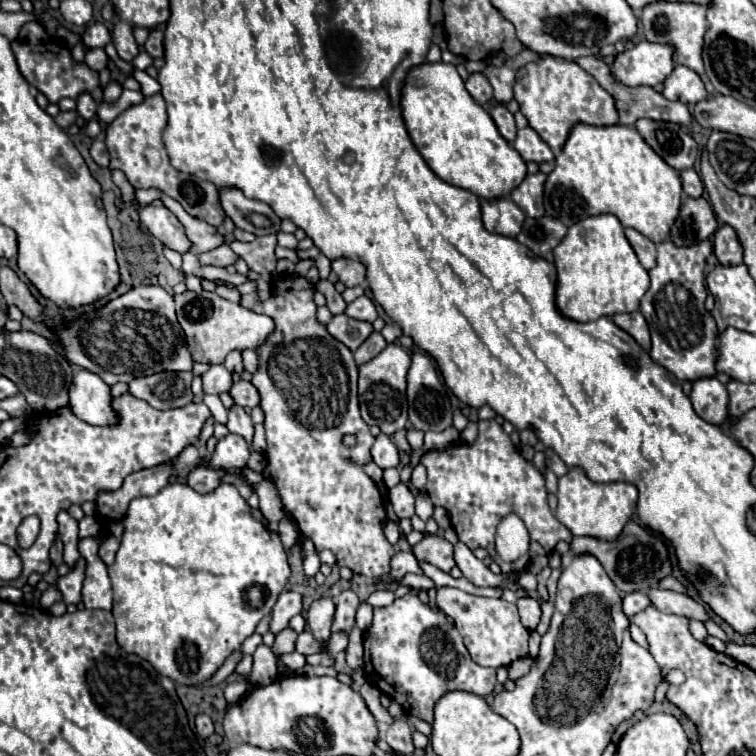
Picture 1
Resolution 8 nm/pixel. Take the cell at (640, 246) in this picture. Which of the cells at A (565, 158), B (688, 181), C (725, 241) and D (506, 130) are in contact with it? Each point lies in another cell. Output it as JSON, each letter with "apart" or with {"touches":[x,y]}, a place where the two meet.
{"A":{"touches":[642,234]},"B":"apart","C":"apart","D":"apart"}

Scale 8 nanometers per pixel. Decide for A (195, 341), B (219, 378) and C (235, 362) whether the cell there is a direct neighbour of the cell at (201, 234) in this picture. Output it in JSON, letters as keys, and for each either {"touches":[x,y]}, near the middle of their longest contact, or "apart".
{"A":"apart","B":"apart","C":"apart"}

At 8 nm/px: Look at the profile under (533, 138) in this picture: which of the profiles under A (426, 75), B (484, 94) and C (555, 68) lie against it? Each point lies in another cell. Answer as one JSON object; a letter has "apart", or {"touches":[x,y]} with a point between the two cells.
{"A":{"touches":[518,153]},"B":"apart","C":{"touches":[542,139]}}

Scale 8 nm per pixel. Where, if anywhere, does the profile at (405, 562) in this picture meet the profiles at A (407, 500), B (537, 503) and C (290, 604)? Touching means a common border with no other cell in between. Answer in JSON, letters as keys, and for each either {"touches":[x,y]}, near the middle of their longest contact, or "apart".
{"A":"apart","B":"apart","C":"apart"}

